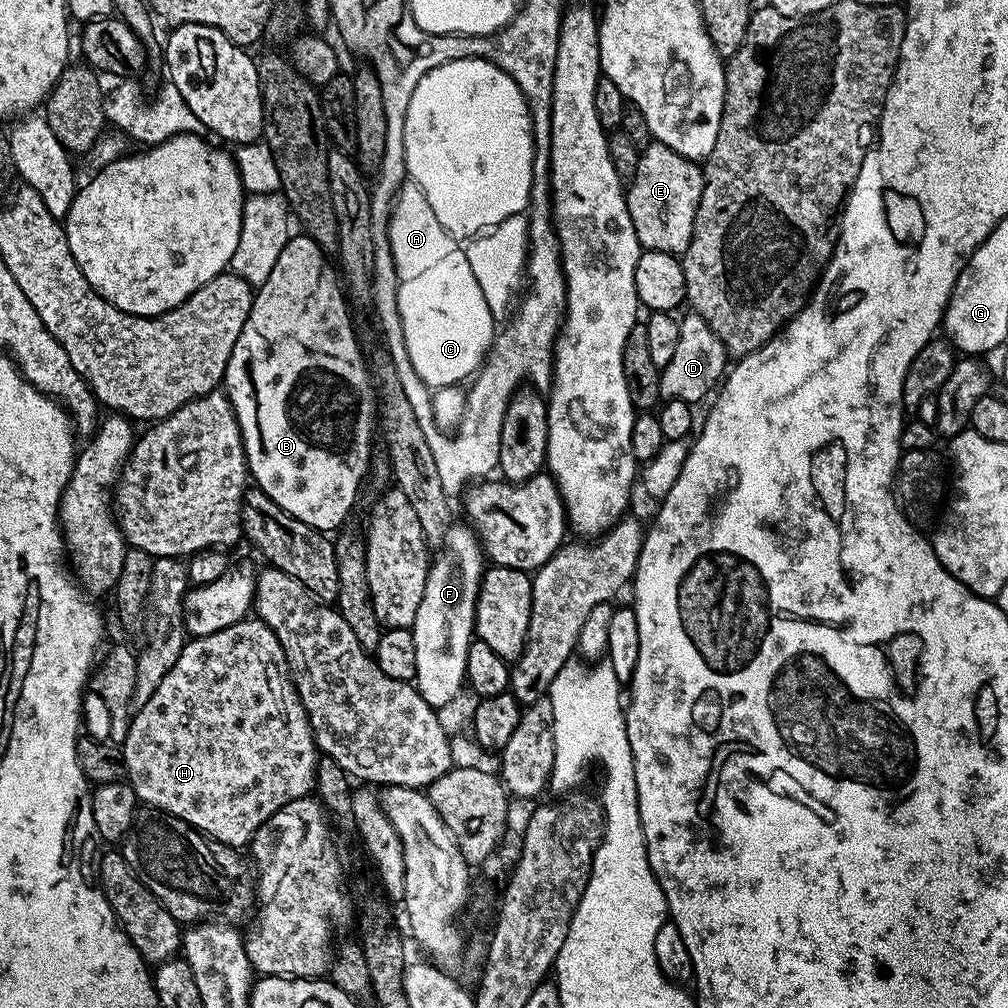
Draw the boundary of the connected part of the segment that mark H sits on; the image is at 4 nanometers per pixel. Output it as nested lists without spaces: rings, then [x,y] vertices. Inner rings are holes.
[[[245,618],[238,621],[236,625],[218,630],[217,633],[209,636],[189,639],[184,645],[182,654],[178,654],[178,662],[170,666],[170,674],[166,674],[166,678],[162,678],[162,683],[158,685],[158,690],[154,690],[150,702],[139,705],[135,709],[122,749],[127,783],[132,785],[132,789],[136,792],[136,799],[141,805],[157,808],[160,812],[169,812],[171,816],[177,816],[191,828],[204,833],[205,837],[211,838],[217,845],[224,844],[220,846],[227,846],[232,850],[240,850],[243,844],[245,847],[258,830],[258,826],[262,826],[262,822],[270,818],[270,814],[274,814],[282,806],[309,795],[313,791],[318,763],[316,740],[312,735],[307,712],[289,676],[283,648],[279,645],[274,633],[257,618]]]

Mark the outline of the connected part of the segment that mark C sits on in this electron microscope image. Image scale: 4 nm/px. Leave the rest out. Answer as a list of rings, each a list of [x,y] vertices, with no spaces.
[[[450,254],[421,275],[397,285],[403,338],[415,373],[429,389],[463,383],[482,365],[495,338],[490,335],[490,306],[462,254]]]

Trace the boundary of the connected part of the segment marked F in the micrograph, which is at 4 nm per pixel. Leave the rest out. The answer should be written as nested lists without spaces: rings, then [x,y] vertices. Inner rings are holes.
[[[453,523],[444,543],[431,557],[426,590],[422,590],[422,602],[418,602],[418,614],[411,627],[416,659],[414,685],[435,710],[454,703],[460,688],[462,692],[465,687],[466,650],[474,639],[476,599],[480,593],[480,577],[485,571],[486,557],[476,533],[467,523]]]

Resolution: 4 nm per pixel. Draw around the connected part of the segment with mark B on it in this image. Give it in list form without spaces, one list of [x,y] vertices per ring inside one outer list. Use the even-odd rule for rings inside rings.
[[[296,234],[288,239],[277,262],[274,263],[270,276],[255,293],[252,309],[242,326],[242,334],[238,334],[238,342],[234,342],[230,362],[224,371],[222,388],[236,415],[244,443],[244,459],[248,461],[248,471],[255,487],[262,489],[283,512],[298,518],[298,522],[306,522],[306,526],[316,528],[325,534],[332,534],[337,531],[335,528],[347,518],[348,511],[356,500],[360,479],[366,476],[374,459],[372,431],[374,434],[378,428],[378,400],[374,395],[374,384],[370,379],[370,368],[366,363],[365,353],[364,356],[360,353],[360,344],[356,341],[356,332],[352,329],[351,318],[348,317],[350,304],[346,299],[341,277],[336,268],[332,269],[332,264],[328,260],[331,260],[329,253],[320,248],[318,242],[314,242],[310,237]]]

